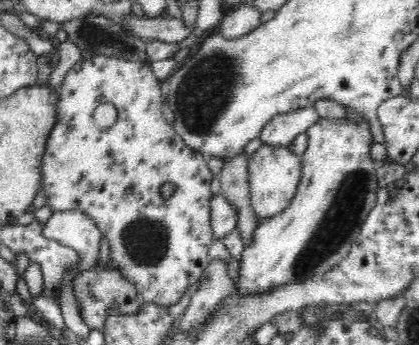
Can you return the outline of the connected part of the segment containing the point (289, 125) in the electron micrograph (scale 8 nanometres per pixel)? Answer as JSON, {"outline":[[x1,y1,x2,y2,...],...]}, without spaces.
{"outline":[[299,108,295,112,275,116,263,128,259,138,263,141,263,145,285,148,293,144,299,134,307,133,308,128,319,120,315,108]]}

